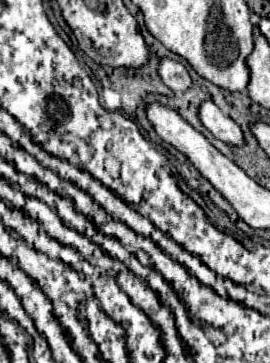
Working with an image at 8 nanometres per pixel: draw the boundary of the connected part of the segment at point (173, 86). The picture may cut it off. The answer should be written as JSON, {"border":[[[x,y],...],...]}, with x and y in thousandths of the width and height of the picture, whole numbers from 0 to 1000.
{"border":[[[593,160],[585,165],[585,204],[593,204],[600,226],[637,253],[681,253],[711,231],[711,220],[704,220],[681,176],[652,171],[652,165],[630,165],[630,160]]]}

